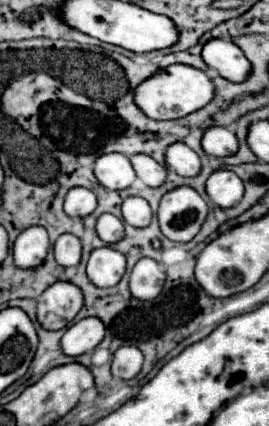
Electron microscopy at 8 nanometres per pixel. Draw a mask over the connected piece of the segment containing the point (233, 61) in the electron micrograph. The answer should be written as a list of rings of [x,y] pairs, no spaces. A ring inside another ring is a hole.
[[[208,40],[202,48],[202,60],[230,82],[242,82],[250,72],[250,62],[232,40]]]

